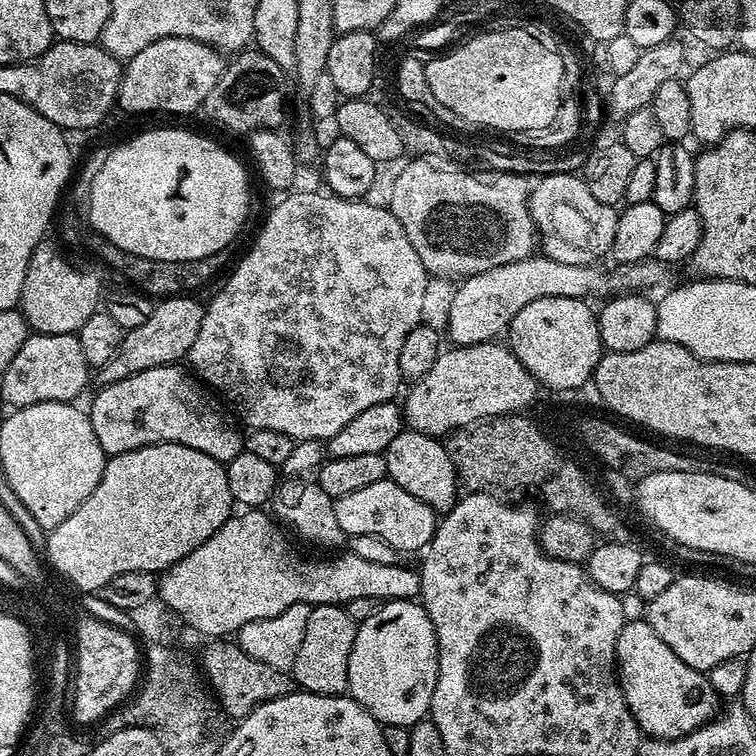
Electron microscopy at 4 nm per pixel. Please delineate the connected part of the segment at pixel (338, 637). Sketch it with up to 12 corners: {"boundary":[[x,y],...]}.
{"boundary":[[317,604],[292,679],[305,692],[348,692],[358,621]]}

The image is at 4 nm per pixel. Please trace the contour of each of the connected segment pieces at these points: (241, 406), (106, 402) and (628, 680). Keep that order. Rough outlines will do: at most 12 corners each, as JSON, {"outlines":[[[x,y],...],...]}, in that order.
{"outlines":[[[289,191],[186,360],[327,442],[402,386],[430,273],[387,207]],[[179,363],[99,389],[105,454],[181,444],[227,462],[237,421]],[[629,619],[616,674],[645,737],[682,738],[717,715],[716,688]]]}

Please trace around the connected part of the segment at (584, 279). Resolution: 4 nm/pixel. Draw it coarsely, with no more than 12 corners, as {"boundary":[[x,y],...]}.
{"boundary":[[543,254],[474,274],[446,329],[487,344],[538,298],[588,300],[667,285],[669,265]]}

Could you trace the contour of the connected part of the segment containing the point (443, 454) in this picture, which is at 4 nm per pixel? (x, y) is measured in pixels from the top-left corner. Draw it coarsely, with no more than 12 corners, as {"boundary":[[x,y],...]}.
{"boundary":[[405,430],[386,446],[387,479],[437,514],[458,499],[437,437]]}

